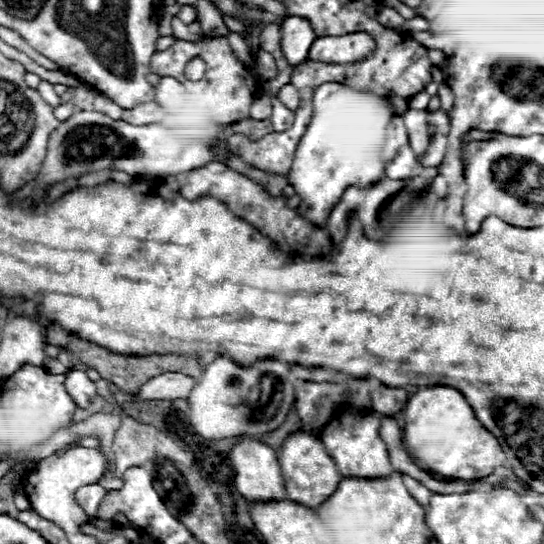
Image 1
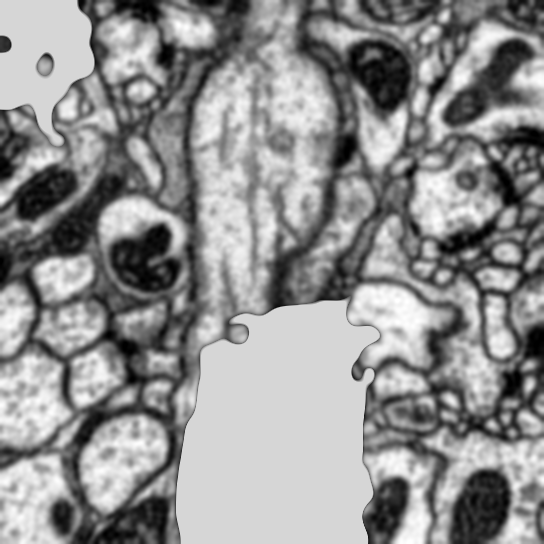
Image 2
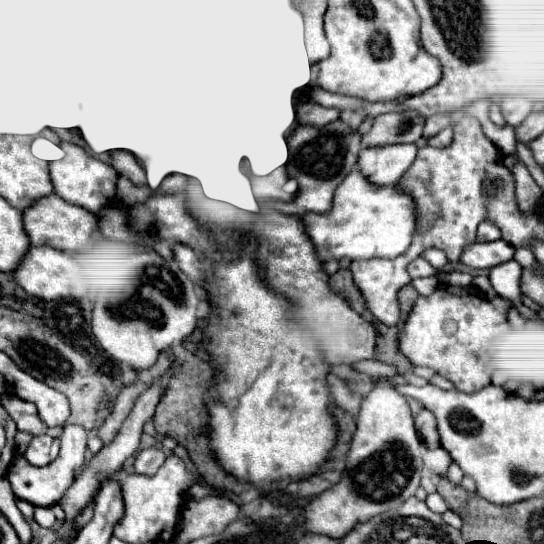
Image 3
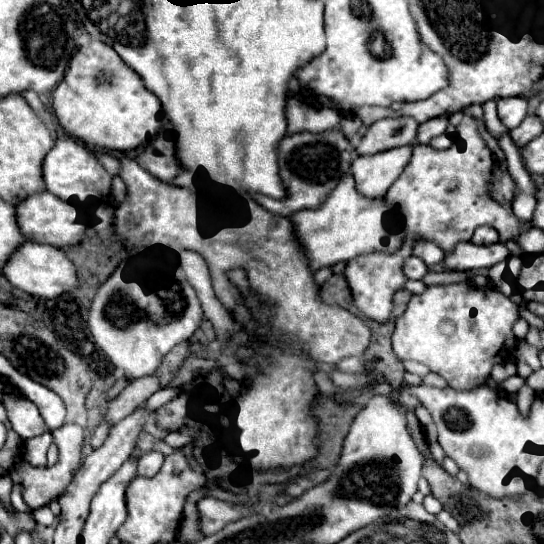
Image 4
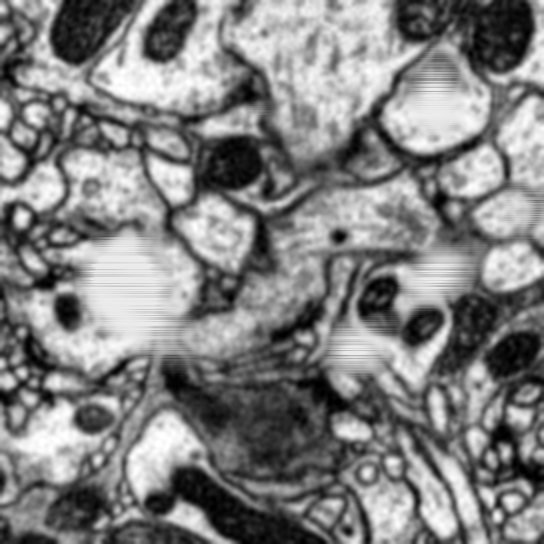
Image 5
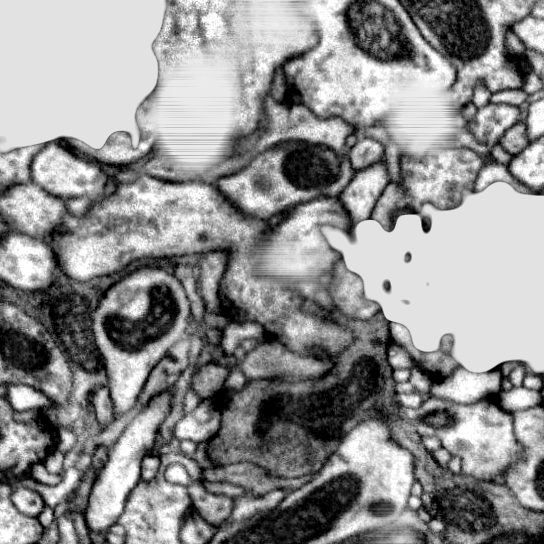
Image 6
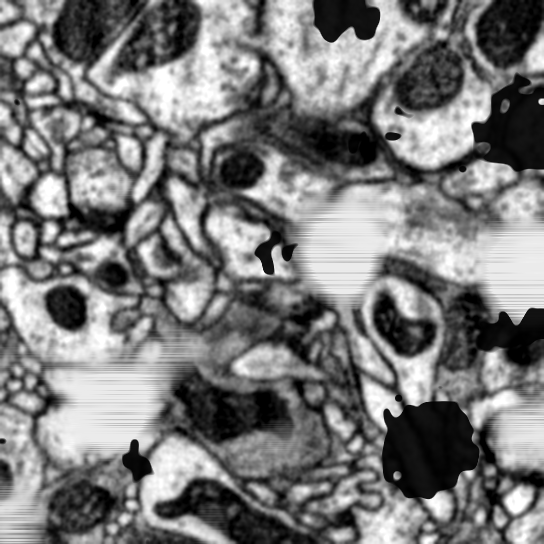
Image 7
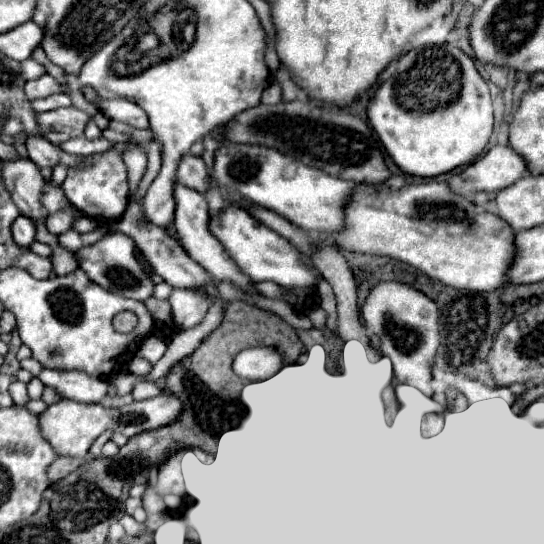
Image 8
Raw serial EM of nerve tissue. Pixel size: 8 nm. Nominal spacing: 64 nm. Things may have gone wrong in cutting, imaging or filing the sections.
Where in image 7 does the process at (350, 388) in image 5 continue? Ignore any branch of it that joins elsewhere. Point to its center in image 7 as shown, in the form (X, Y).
(272, 360)

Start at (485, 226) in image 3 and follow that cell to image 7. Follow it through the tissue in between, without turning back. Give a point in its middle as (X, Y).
(69, 239)

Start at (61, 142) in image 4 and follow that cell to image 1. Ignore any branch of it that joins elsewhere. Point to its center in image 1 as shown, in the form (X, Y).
(352, 440)

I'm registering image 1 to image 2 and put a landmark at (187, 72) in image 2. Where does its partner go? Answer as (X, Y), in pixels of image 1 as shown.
(66, 341)

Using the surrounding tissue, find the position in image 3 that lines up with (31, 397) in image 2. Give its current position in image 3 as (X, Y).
(24, 160)

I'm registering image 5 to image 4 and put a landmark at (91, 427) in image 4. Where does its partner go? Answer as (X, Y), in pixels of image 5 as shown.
(452, 427)

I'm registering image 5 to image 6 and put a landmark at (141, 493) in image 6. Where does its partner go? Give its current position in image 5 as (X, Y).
(402, 493)

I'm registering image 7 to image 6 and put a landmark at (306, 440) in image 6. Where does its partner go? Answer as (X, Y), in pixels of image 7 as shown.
(237, 440)

